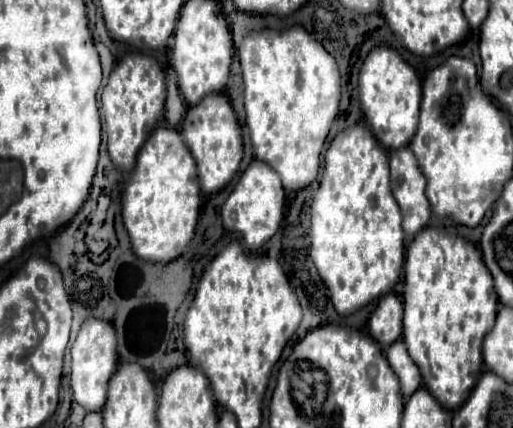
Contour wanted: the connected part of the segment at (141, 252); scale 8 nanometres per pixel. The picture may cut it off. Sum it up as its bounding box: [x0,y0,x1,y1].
[123,127,201,263]

